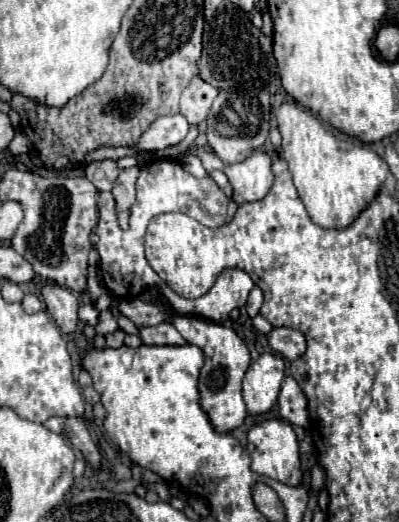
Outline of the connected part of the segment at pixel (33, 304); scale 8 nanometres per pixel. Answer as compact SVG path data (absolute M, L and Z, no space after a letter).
M27 293L27 295L23 297L21 305L23 305L23 309L25 309L27 313L37 313L37 311L41 311L41 309L43 309L41 299L39 299L37 295L33 295L33 293Z

